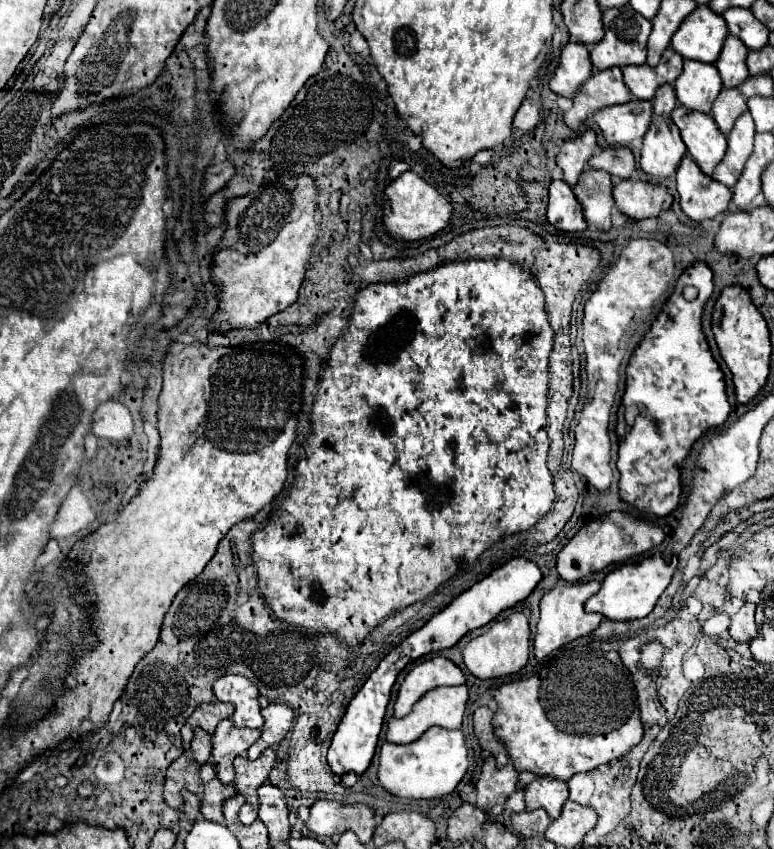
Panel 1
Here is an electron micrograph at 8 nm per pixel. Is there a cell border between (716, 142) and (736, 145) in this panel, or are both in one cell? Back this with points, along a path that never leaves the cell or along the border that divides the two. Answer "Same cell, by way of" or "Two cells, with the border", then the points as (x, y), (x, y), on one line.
Two cells, with the border (711, 177), (711, 174), (714, 172), (715, 166), (717, 166), (717, 164), (721, 162), (723, 156), (725, 156), (725, 152), (727, 151), (726, 135)

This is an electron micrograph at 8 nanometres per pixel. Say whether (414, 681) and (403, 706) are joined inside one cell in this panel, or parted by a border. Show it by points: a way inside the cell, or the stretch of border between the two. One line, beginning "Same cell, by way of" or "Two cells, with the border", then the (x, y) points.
Same cell, by way of (409, 697)

